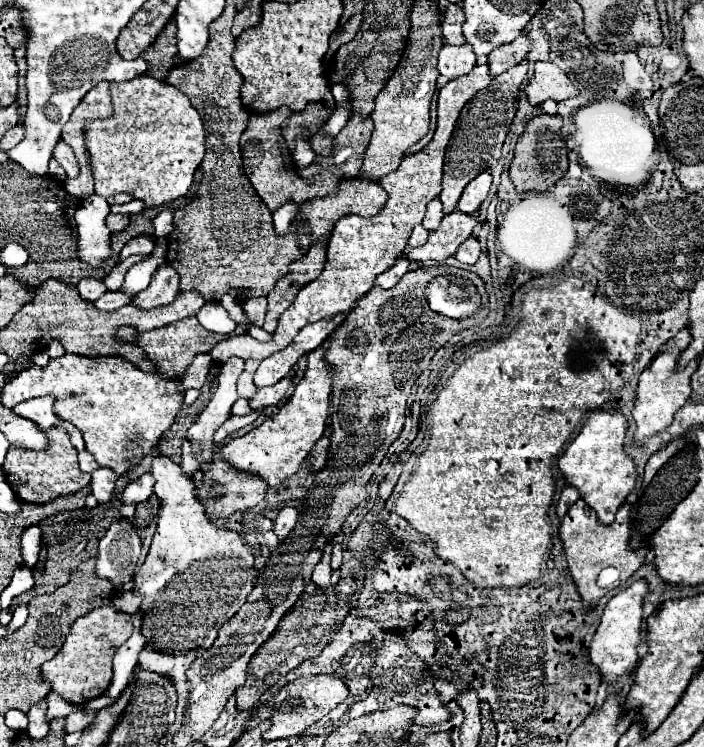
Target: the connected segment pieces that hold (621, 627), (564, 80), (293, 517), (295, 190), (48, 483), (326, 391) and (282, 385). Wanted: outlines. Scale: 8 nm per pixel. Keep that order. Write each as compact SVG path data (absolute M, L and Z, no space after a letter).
M638 579L636 583L632 583L628 589L624 589L622 593L614 595L608 605L604 607L598 631L590 643L590 661L600 669L602 679L606 683L612 683L616 677L624 675L626 671L630 671L636 661L636 645L640 643L640 629L642 629L642 601L648 593L648 581L646 579Z
M540 61L534 65L534 77L526 87L526 95L530 105L542 105L546 99L564 101L576 97L578 93L562 69Z
M282 507L280 513L278 513L278 517L276 517L276 521L274 521L274 533L280 539L286 539L288 533L296 527L298 517L300 517L298 509L294 509L294 507Z
M278 107L270 113L252 113L248 127L240 137L240 147L242 147L242 157L244 157L244 173L270 211L280 207L284 201L304 203L316 195L324 197L328 193L334 193L338 189L338 183L342 181L342 177L338 177L338 179L332 179L332 177L302 179L298 175L296 167L292 165L290 149L282 137L282 123L290 115L292 115L290 107Z
M46 429L48 435L48 449L46 451L28 451L22 447L10 447L6 461L4 461L4 475L22 501L28 503L48 503L60 495L74 493L90 483L90 473L82 473L76 459L76 447L70 445L66 429Z
M310 351L306 375L296 385L286 405L282 405L282 409L276 415L272 415L270 421L266 419L260 427L226 443L218 451L218 457L242 473L258 475L262 481L266 481L268 487L280 485L286 477L294 475L302 467L304 459L310 455L310 449L322 437L326 429L326 419L330 415L332 383L334 383L334 367L324 357L318 359L316 353Z
M284 377L284 379L280 379L276 385L262 387L262 389L258 389L258 393L250 399L250 407L254 407L254 409L274 407L274 405L278 405L282 399L286 399L286 395L292 391L292 387L294 387L294 377Z

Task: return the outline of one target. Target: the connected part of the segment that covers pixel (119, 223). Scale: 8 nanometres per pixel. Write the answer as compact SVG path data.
M110 213L106 217L106 225L112 229L112 231L122 231L126 225L128 225L128 217L126 215L114 215Z

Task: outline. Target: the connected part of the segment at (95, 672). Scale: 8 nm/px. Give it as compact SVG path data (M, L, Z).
M114 605L92 609L76 619L60 653L42 665L42 679L50 683L52 691L72 705L84 705L106 693L112 679L112 657L120 645L132 635L132 617L118 613Z

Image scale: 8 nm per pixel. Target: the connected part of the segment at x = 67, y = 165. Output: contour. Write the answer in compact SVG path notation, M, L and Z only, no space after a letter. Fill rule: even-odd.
M62 139L56 143L52 155L54 155L54 159L56 159L64 169L66 169L66 175L68 175L68 177L76 177L76 173L78 173L76 157L74 157L72 149L70 149Z

